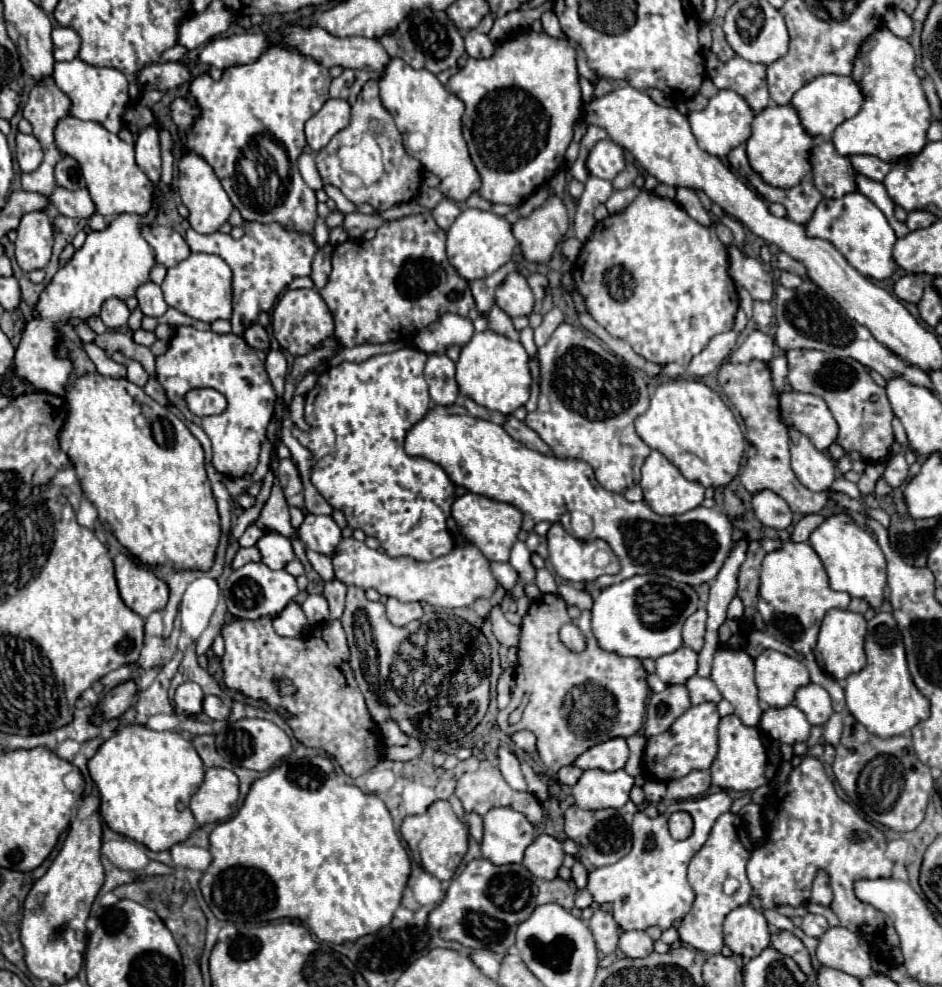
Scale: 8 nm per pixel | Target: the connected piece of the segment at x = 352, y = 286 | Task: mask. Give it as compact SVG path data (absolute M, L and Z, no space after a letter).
M431 213L387 221L371 241L337 245L333 271L319 293L335 317L335 339L341 347L387 343L393 339L393 331L413 335L441 313L479 317L469 283L447 261L445 231L437 227Z

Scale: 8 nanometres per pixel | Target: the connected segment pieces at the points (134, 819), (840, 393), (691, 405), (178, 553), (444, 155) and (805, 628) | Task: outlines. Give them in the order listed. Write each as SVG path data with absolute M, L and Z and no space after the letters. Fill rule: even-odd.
M123 725L97 749L87 767L99 791L99 813L115 833L151 851L165 851L185 841L197 827L193 813L181 810L203 783L205 767L187 737L173 731L153 731L145 725Z
M795 349L795 351L789 351L787 355L789 355L789 375L787 375L789 385L795 391L811 393L825 399L835 421L839 423L837 443L847 453L859 451L867 461L885 459L889 453L889 447L895 441L895 435L891 429L893 411L889 407L885 389L871 379L867 367L863 367L855 359L841 359L825 351Z
M673 379L661 383L651 397L649 409L635 419L635 429L639 437L651 447L661 451L687 479L699 481L703 487L721 487L731 483L739 471L739 461L745 447L745 437L731 413L731 409L721 401L721 397L697 379Z
M85 373L65 391L65 403L67 419L61 427L59 443L77 471L83 495L97 507L103 527L141 563L171 563L175 569L207 571L213 565L219 543L219 513L205 473L203 447L187 425L125 377Z
M391 57L383 69L383 77L379 79L379 95L383 107L393 115L401 135L405 139L409 135L407 148L415 150L411 155L421 161L427 171L435 173L441 179L439 189L445 197L453 201L465 201L473 191L479 189L479 173L471 163L467 143L461 135L461 115L465 111L465 105L457 95L449 93L431 71L415 71L397 57Z
M785 543L779 551L767 553L761 565L761 587L757 609L769 625L769 635L791 645L801 653L813 653L817 645L823 615L837 607L847 609L849 593L837 593L829 587L829 577L815 549L809 543Z

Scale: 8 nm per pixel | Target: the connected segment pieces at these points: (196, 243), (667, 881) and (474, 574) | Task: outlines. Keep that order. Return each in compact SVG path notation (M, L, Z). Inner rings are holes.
M245 221L243 223L245 235L235 241L231 235L223 233L211 233L201 235L193 229L187 231L187 245L191 251L197 253L213 253L219 255L233 271L233 333L241 337L245 333L245 327L251 327L257 323L259 315L265 311L271 311L279 295L287 289L287 285L295 277L311 275L311 261L317 253L317 245L313 235L301 233L301 231L289 231L281 223L257 223L257 221Z
M713 793L697 799L675 801L667 807L667 811L655 819L647 817L643 811L637 811L633 821L633 847L631 851L613 865L599 867L589 873L587 891L593 895L597 903L611 903L613 917L623 931L631 929L647 929L657 925L659 929L669 929L673 921L687 915L695 901L695 891L687 881L687 865L691 857L703 847L709 837L709 831L715 819L727 811L731 811L733 799L725 793ZM687 811L693 817L693 833L691 837L677 841L671 837L667 821L671 813ZM653 837L653 847L647 849L647 839Z
M349 537L339 543L331 559L335 567L335 577L345 585L357 585L361 589L373 587L381 595L395 597L403 603L423 601L443 609L469 607L477 599L491 599L491 595L499 587L499 581L491 573L489 559L485 559L485 555L481 555L481 549L469 541L455 547L449 555L423 563L409 557L389 557L385 551L369 549L363 541Z

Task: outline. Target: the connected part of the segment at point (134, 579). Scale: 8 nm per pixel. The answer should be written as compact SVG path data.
M119 553L113 561L121 599L131 611L147 619L153 611L165 607L169 599L169 587L165 587L163 579L125 553Z

